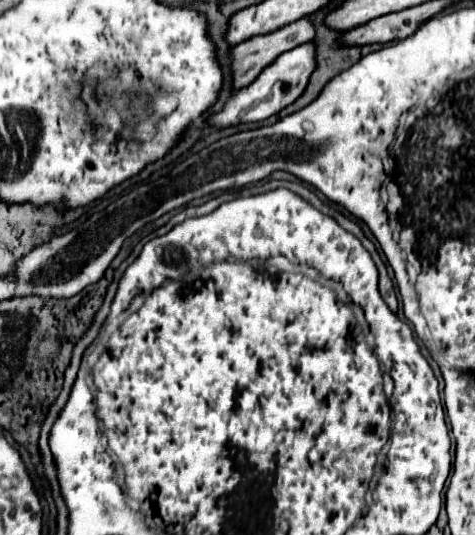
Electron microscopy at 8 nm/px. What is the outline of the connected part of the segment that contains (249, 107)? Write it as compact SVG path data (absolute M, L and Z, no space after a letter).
M309 41L309 43L299 45L297 49L291 49L291 51L283 53L283 55L279 55L279 57L253 81L253 85L237 91L237 95L235 95L229 103L225 103L223 111L213 113L213 115L209 117L209 121L207 121L209 127L221 129L221 127L239 125L239 123L265 121L265 119L269 119L271 115L275 115L275 113L279 113L281 109L285 109L285 107L289 107L291 103L295 103L295 101L303 95L303 91L305 91L305 87L307 87L307 83L309 83L309 77L311 77L311 73L313 73L315 67L317 67L317 53L315 53L315 49L317 49L317 45L315 45L313 41Z

